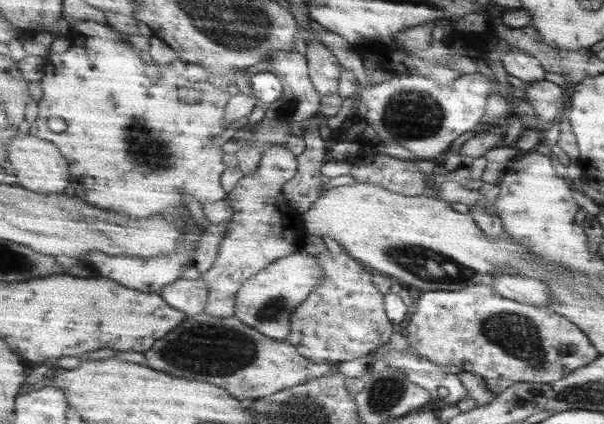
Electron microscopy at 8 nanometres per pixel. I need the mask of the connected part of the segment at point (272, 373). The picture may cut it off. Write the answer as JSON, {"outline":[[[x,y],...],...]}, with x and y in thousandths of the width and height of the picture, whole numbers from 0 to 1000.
{"outline":[[[341,733],[334,743],[311,748],[295,776],[265,800],[238,837],[245,847],[245,866],[252,870],[364,908],[391,941],[447,936],[467,917],[503,908],[550,875],[550,861],[513,851],[493,828],[490,814],[440,795],[427,776],[397,757],[391,743],[368,752],[351,748]]]}

